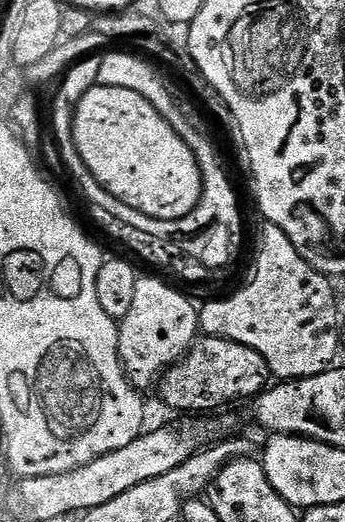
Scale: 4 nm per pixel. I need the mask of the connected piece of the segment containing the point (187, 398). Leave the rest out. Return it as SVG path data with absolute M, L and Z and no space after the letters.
M203 336L174 366L163 371L157 382L157 391L171 410L215 412L218 406L226 402L254 399L268 389L267 378L271 377L271 370L265 360L253 352L253 348L245 348L245 344L229 342L225 338Z

